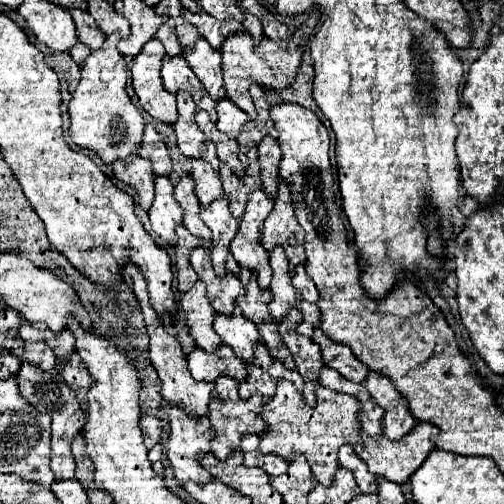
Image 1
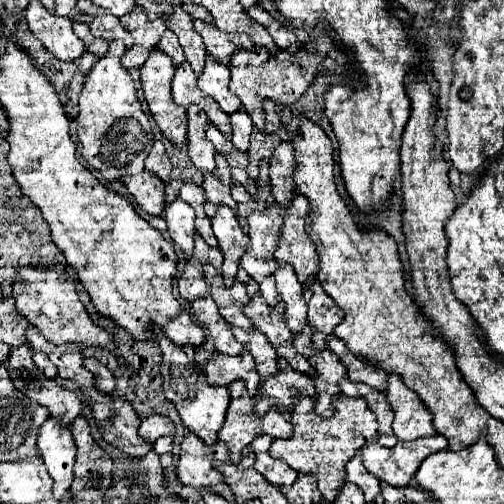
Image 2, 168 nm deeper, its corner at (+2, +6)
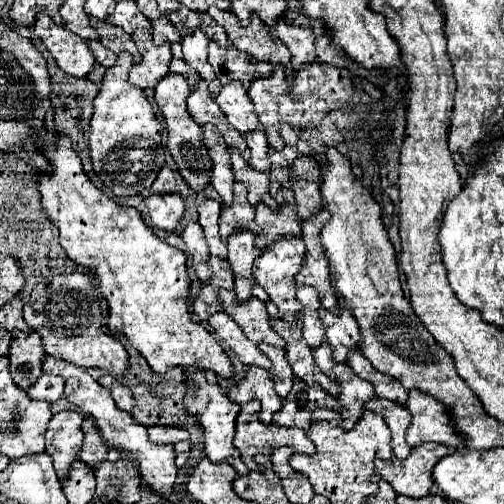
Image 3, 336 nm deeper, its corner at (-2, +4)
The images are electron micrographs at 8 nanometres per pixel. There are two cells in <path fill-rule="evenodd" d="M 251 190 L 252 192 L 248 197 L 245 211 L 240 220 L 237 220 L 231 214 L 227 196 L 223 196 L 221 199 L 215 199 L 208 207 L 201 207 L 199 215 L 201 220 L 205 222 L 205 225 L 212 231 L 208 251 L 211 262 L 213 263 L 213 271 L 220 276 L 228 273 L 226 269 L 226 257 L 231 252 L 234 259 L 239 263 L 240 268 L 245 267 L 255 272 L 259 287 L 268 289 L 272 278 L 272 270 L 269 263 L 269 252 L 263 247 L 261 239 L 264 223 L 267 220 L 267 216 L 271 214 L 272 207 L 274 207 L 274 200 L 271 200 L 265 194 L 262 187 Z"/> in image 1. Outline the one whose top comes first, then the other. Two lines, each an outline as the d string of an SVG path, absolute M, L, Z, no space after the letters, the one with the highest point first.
M262 187L251 189L245 211L239 220L238 231L230 243L230 252L239 263L256 273L259 287L268 289L272 278L269 252L261 243L262 230L267 216L271 214L274 200L271 200Z
M227 196L215 199L208 207L201 207L199 215L212 231L208 251L213 263L213 271L223 276L223 274L228 273L226 257L230 252L230 243L238 231L239 220L231 214Z

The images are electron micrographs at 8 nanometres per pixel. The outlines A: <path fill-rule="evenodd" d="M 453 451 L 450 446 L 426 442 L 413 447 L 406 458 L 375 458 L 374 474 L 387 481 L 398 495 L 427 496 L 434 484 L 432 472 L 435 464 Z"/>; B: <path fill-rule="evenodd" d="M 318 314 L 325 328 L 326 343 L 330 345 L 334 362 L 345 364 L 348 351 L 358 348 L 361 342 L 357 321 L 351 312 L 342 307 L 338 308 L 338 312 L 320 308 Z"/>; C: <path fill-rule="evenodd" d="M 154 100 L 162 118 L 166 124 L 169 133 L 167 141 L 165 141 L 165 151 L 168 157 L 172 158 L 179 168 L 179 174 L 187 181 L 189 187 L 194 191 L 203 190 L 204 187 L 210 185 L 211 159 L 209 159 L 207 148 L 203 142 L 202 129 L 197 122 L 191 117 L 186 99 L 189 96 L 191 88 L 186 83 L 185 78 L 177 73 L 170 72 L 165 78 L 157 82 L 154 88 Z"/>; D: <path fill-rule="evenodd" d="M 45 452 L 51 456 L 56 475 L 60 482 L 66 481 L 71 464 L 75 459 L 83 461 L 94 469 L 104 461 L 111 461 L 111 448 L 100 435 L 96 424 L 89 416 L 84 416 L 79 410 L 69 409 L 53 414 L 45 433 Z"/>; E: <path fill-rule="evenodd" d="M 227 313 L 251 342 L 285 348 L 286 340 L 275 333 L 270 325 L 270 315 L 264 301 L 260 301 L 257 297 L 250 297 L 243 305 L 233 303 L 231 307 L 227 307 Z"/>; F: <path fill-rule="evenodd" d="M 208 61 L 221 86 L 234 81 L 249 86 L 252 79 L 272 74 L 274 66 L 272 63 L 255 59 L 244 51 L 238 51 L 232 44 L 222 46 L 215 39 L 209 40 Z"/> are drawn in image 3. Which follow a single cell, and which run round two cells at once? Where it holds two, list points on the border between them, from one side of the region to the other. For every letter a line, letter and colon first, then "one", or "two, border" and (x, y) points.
A: one
B: one
C: one
D: two, border (85, 417), (81, 424), (83, 437), (78, 450), (78, 457)
E: one
F: one

